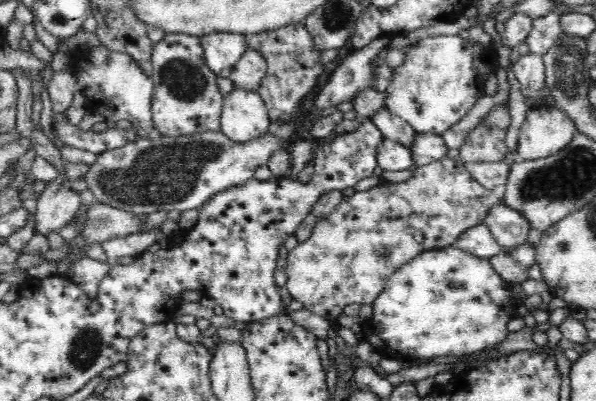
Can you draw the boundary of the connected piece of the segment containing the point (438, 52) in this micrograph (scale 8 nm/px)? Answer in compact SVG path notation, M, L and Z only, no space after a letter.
M459 34L426 37L410 45L405 54L404 63L392 71L392 78L384 91L384 98L386 107L394 112L394 115L407 121L417 133L442 136L446 129L456 125L472 109L474 103L486 95L484 82L495 70L496 52L493 48L484 47L471 38L463 39Z

